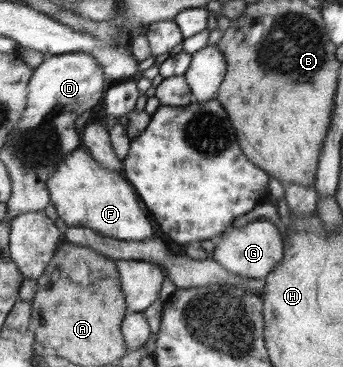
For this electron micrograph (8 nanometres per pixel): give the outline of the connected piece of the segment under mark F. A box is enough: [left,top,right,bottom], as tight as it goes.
[47,149,154,241]

